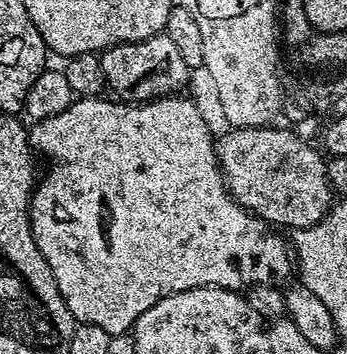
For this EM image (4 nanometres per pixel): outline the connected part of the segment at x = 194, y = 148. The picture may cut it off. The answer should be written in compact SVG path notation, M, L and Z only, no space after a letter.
M177 93L168 95L165 99L151 99L148 103L125 103L112 97L80 97L69 107L62 109L62 113L57 113L55 117L35 120L31 124L32 127L27 128L28 144L32 146L33 152L41 160L48 159L48 172L45 175L43 172L32 192L32 236L42 257L46 257L46 265L50 265L54 281L58 281L58 293L62 293L62 301L66 301L77 324L102 325L108 335L123 335L135 328L138 317L142 317L146 309L158 305L174 293L182 293L195 287L226 287L229 291L243 292L260 284L284 285L289 282L287 279L294 275L294 255L289 244L288 247L284 244L284 239L280 236L283 234L270 229L269 224L240 206L228 192L216 156L214 134L212 135L211 129L208 128L199 105L192 99L183 99L184 97L183 94Z

